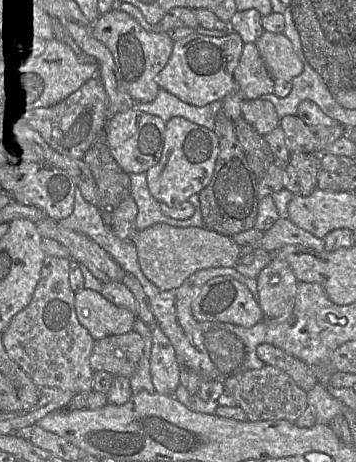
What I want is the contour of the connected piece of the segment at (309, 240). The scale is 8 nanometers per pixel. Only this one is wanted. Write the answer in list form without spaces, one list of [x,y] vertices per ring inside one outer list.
[[[279,218],[274,225],[263,233],[260,248],[275,253],[285,245],[298,244],[315,251],[323,251],[324,239],[296,226],[288,218]]]

